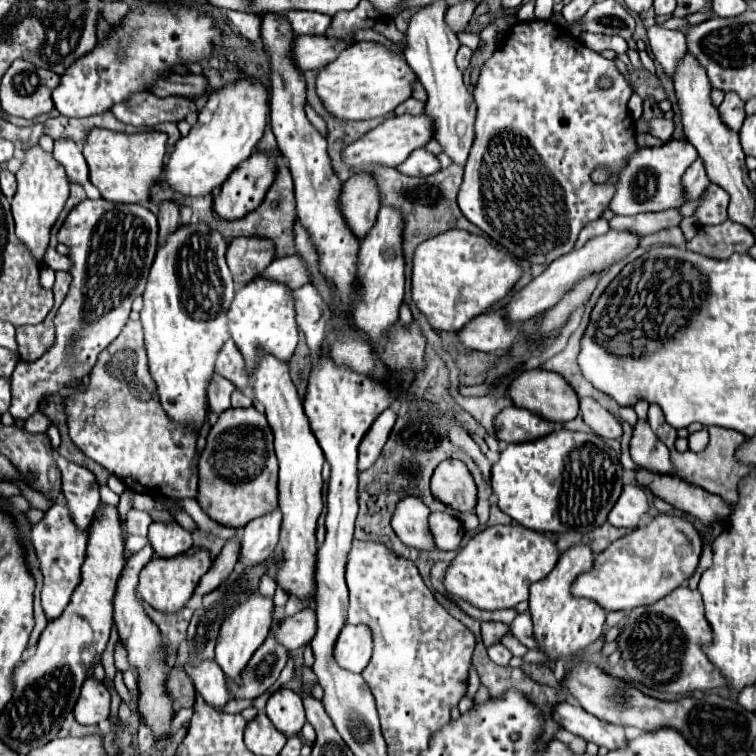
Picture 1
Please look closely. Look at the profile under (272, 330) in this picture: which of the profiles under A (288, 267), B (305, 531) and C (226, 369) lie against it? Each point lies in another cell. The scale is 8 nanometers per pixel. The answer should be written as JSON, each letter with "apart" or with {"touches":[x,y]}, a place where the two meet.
{"A":{"touches":[276,281]},"B":{"touches":[268,353]},"C":{"touches":[241,354]}}

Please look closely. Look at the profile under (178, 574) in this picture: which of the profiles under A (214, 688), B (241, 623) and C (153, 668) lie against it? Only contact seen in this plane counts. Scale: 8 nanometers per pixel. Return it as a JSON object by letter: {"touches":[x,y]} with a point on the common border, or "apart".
{"A":"apart","B":"apart","C":{"touches":[138,580]}}

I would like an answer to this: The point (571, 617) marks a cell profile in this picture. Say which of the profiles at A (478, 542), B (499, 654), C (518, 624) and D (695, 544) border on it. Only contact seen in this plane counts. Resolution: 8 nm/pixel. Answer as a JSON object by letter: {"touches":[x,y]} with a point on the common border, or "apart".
{"A":{"touches":[543,577]},"B":"apart","C":{"touches":[533,629]},"D":{"touches":[587,597]}}

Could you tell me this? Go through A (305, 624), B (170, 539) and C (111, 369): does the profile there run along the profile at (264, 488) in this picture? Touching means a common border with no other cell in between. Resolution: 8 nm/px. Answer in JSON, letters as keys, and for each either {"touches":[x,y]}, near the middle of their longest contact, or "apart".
{"A":"apart","B":"apart","C":{"touches":[197,480]}}

